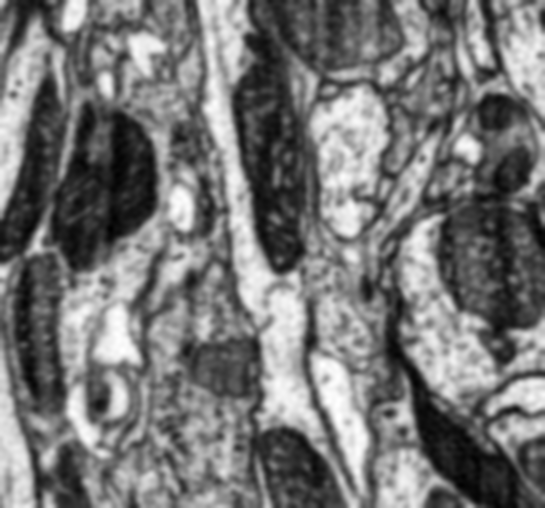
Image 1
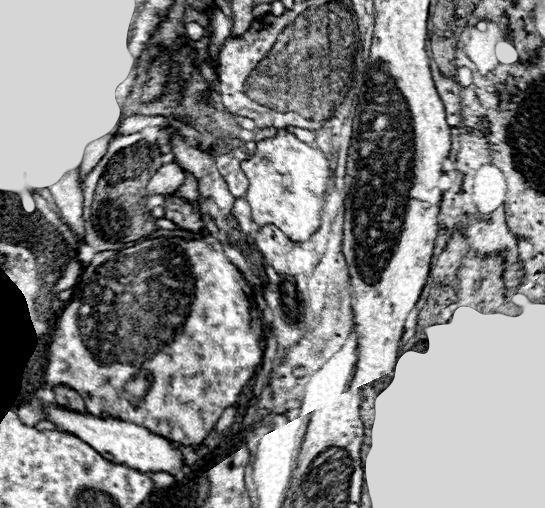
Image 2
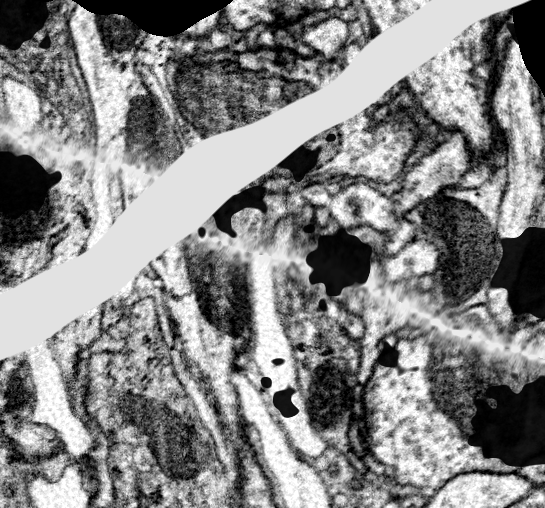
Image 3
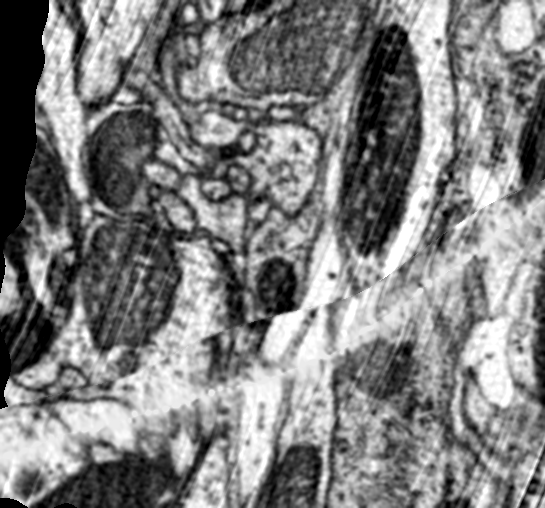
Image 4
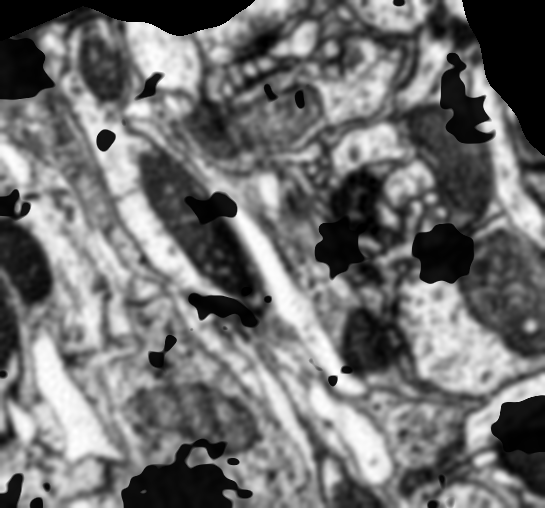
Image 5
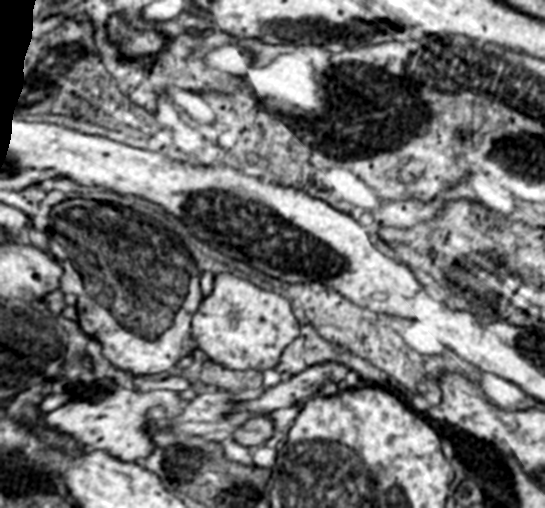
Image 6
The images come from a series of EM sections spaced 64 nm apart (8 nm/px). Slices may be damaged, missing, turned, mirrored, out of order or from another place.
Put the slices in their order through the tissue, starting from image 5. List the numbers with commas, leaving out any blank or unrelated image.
5, 3, 4, 2, 1, 6

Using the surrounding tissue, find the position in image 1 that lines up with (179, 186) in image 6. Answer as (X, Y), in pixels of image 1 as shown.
(244, 69)

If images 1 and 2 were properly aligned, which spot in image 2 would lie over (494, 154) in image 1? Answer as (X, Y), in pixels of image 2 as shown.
(131, 203)

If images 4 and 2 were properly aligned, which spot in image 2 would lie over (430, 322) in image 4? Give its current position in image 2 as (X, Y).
(478, 302)

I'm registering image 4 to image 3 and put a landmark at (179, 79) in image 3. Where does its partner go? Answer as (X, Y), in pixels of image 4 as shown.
(351, 12)

